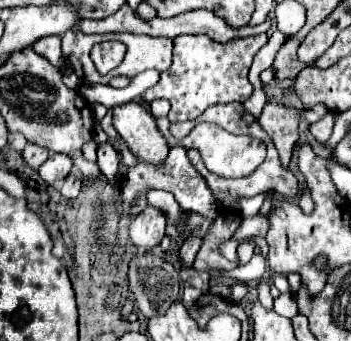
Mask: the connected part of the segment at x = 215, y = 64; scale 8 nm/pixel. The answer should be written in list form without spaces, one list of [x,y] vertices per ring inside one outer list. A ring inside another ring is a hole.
[[[267,34],[237,38],[231,42],[215,42],[207,36],[179,36],[173,40],[173,62],[169,70],[165,70],[159,82],[147,88],[141,96],[141,104],[149,104],[153,100],[165,98],[171,104],[169,120],[183,122],[199,118],[213,104],[229,104],[229,102],[245,102],[253,86],[247,80],[251,62],[255,54],[267,44]]]

